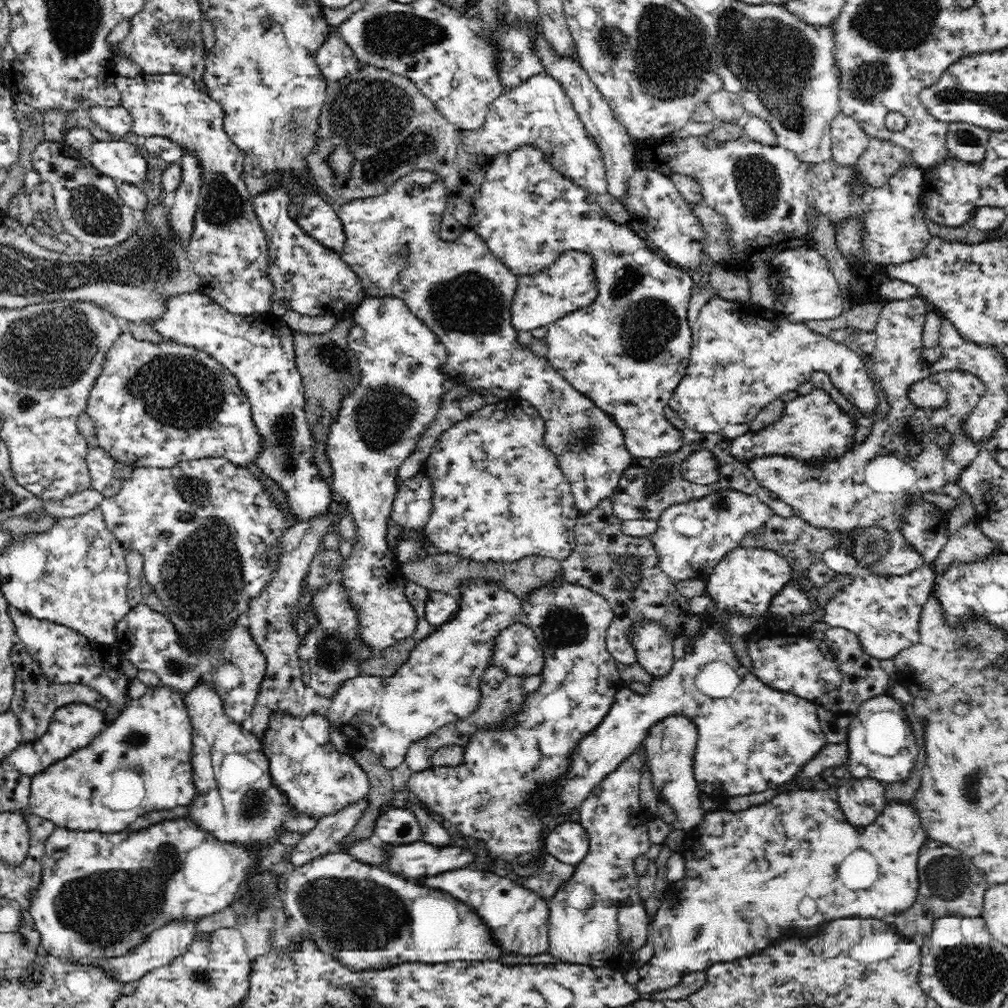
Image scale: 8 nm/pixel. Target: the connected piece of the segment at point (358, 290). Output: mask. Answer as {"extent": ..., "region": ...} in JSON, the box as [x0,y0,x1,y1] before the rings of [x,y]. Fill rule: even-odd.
{"extent":[255,183,367,322],"region":[[[272,183],[268,193],[258,195],[255,198],[255,213],[258,222],[262,225],[268,246],[266,275],[270,279],[271,290],[268,298],[268,311],[279,317],[284,316],[289,310],[306,316],[330,316],[336,319],[335,322],[342,321],[343,315],[353,316],[367,298],[361,278],[358,277],[354,268],[342,259],[340,253],[331,251],[320,242],[311,239],[311,236],[288,215],[289,195],[284,191],[286,188],[287,185],[284,183]]]}

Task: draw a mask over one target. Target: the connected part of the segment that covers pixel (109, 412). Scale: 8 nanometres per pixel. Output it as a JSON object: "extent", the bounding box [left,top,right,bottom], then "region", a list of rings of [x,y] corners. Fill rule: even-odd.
{"extent":[84,333,258,468],"region":[[[122,333],[106,352],[102,371],[99,372],[99,376],[94,380],[86,400],[84,412],[90,415],[91,420],[94,421],[98,447],[108,453],[108,456],[112,457],[114,462],[124,462],[124,464],[131,468],[166,468],[174,466],[175,463],[182,460],[210,456],[224,457],[236,465],[244,466],[252,463],[254,454],[258,452],[258,433],[256,433],[254,423],[252,422],[250,405],[246,400],[246,396],[242,393],[242,389],[238,386],[238,381],[235,381],[234,376],[227,372],[224,366],[219,364],[210,355],[192,347],[180,346],[170,341],[166,342],[166,340],[157,345],[149,341],[134,339],[132,334]]]}

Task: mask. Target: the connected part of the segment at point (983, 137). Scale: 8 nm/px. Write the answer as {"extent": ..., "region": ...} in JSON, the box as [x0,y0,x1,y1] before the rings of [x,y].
{"extent":[945,123,989,162],"region":[[[948,123],[947,127],[945,145],[950,156],[968,162],[984,158],[989,131],[966,123]]]}

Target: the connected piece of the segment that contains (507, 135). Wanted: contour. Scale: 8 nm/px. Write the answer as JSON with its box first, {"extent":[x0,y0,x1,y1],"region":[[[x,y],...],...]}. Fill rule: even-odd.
{"extent":[458,72,607,196],"region":[[[547,72],[529,78],[516,89],[503,92],[493,100],[482,126],[475,131],[461,131],[458,144],[462,144],[468,154],[478,155],[489,164],[501,154],[509,155],[522,148],[536,149],[558,176],[567,178],[594,196],[607,192],[599,146],[585,129],[564,87]]]}

